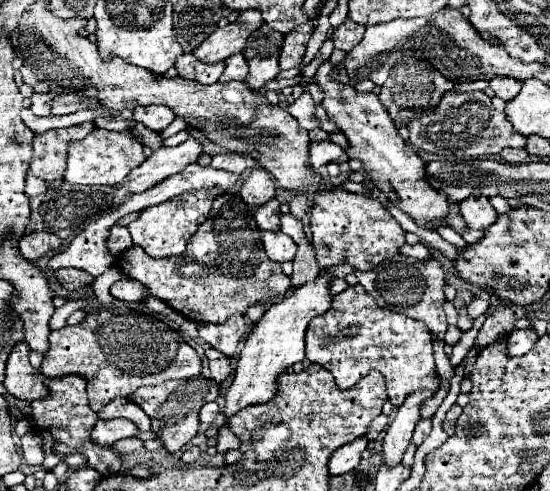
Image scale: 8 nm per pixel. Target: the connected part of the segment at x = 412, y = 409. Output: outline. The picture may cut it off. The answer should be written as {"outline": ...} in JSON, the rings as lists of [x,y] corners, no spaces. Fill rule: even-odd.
{"outline":[[[419,390],[407,396],[407,400],[399,406],[395,420],[389,424],[387,434],[383,438],[383,454],[381,460],[387,466],[397,466],[401,462],[403,452],[411,442],[411,434],[415,424],[419,422],[419,406],[425,398],[433,396],[431,390]]]}

